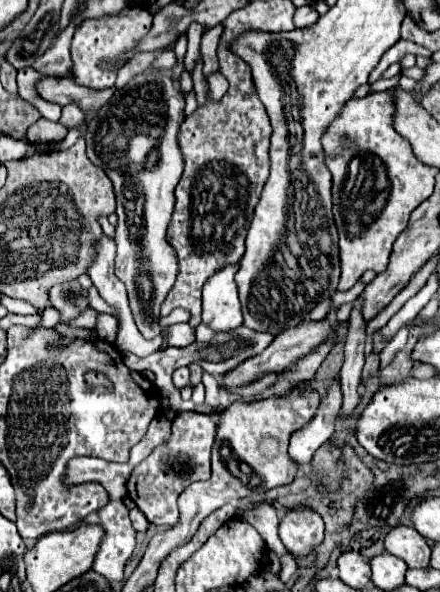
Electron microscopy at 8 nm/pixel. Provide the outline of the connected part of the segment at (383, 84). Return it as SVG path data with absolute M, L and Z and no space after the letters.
M398 74L397 76L391 79L380 78L378 81L371 84L370 93L380 92L388 89L392 89L398 86L398 81L402 74Z

